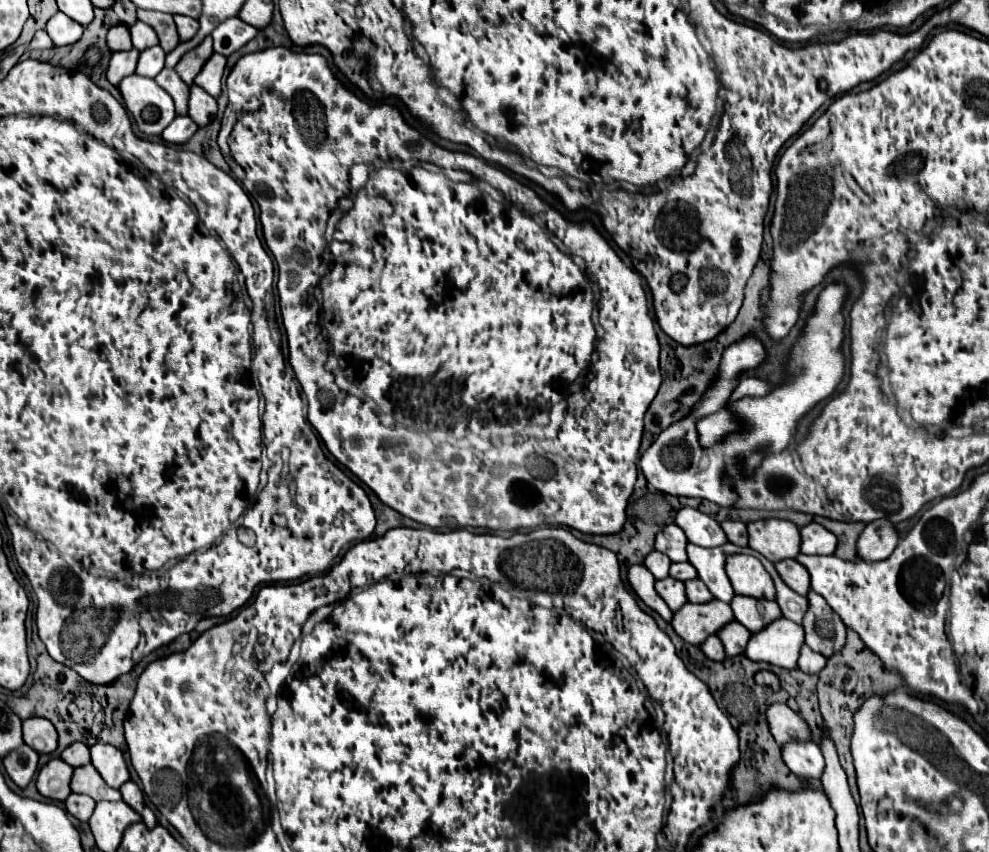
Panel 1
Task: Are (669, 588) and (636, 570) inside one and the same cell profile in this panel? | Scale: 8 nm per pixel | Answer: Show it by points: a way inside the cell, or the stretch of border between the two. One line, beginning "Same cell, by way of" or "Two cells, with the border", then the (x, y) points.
Two cells, with the border (656, 580), (655, 589), (658, 590), (659, 595), (663, 596), (663, 599), (667, 602), (667, 605), (671, 608), (671, 611), (674, 612)

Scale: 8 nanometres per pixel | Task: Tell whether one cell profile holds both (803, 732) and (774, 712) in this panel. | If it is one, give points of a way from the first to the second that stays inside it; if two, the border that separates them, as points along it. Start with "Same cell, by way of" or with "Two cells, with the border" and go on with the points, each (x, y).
Same cell, by way of (789, 722)

